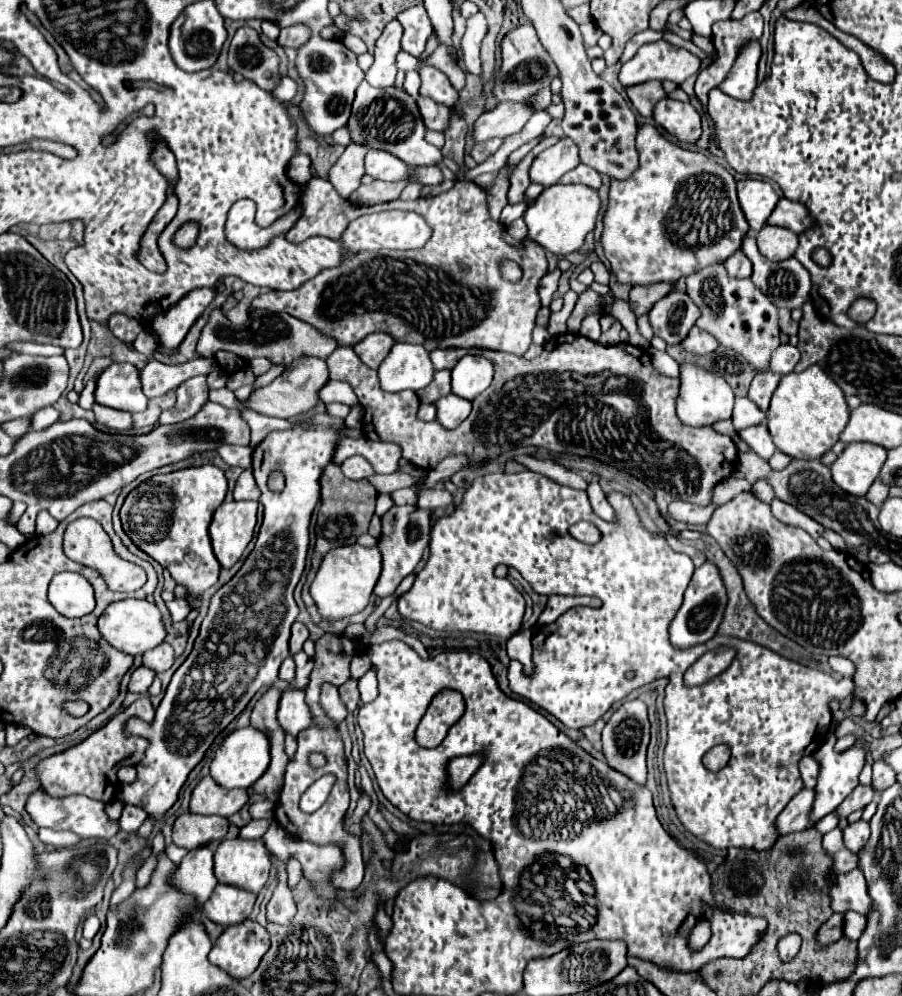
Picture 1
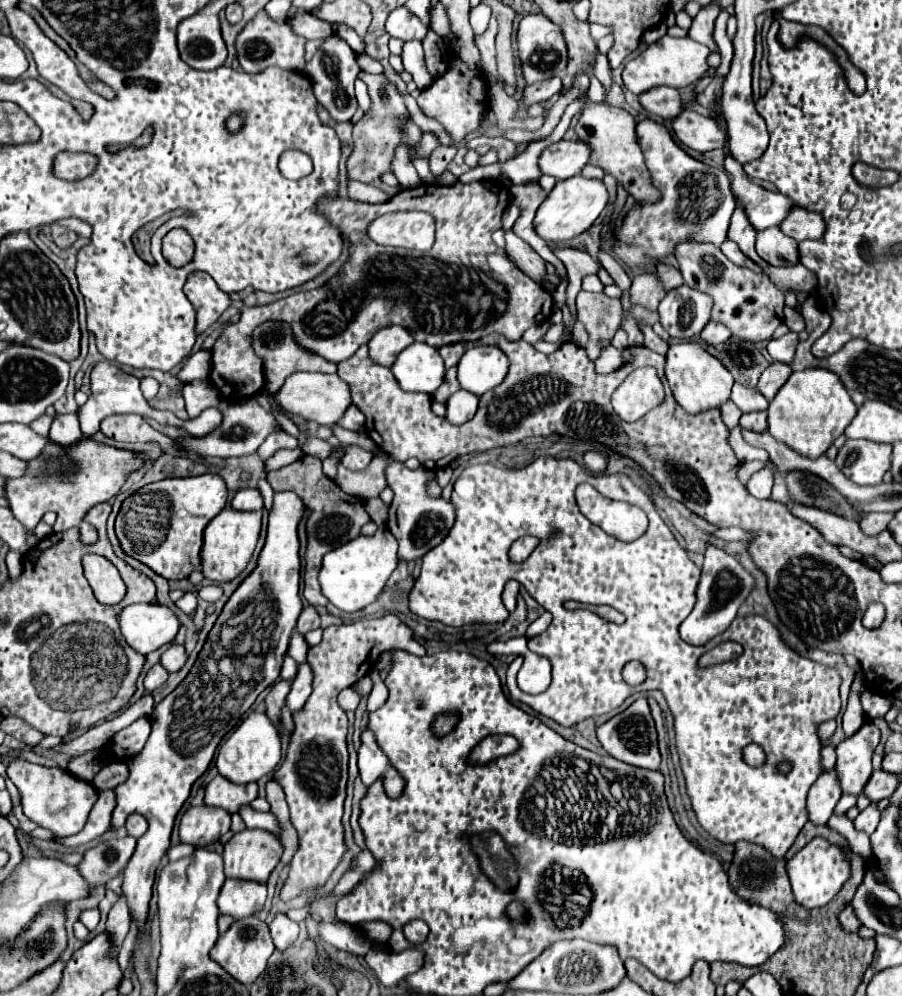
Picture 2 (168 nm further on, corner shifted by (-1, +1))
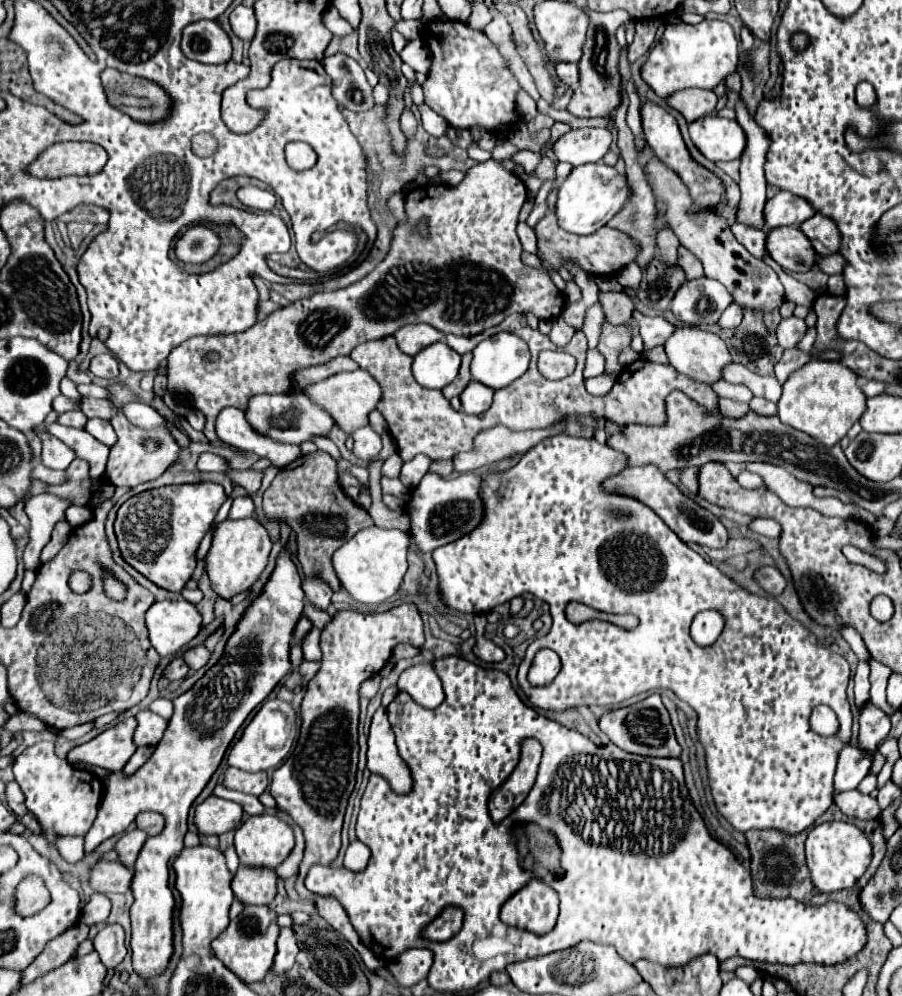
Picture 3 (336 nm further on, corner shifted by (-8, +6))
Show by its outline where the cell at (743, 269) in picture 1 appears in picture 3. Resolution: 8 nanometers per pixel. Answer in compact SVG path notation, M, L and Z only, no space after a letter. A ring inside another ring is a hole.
M736 224L736 226L730 226L734 238L746 246L746 250L754 256L754 258L764 258L764 238L766 238L766 232L764 230L756 230L756 228L750 228L750 226L744 226L744 224Z

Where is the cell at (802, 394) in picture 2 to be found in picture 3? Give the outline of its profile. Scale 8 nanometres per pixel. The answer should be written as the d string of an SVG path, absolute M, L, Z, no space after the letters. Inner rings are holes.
M812 358L804 368L792 372L792 378L784 382L782 398L778 400L780 422L824 442L824 446L838 444L850 426L866 410L866 396L858 388L858 376L840 362L826 362Z

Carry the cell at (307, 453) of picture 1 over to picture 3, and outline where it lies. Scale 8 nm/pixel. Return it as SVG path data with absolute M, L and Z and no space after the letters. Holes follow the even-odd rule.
M286 544L280 550L276 568L270 574L264 590L244 610L240 622L236 624L236 630L230 634L222 658L188 692L174 698L174 714L168 720L164 738L158 742L154 754L132 776L114 780L112 774L104 782L104 796L98 818L86 834L86 852L92 852L106 838L124 832L142 810L154 810L166 820L164 830L146 840L142 854L138 854L138 860L134 864L130 948L134 970L142 978L160 974L172 954L174 896L168 888L168 860L176 858L184 848L182 840L188 830L188 810L216 772L236 730L244 724L248 714L266 700L274 686L290 672L290 638L296 622L302 616L302 610L302 578Z

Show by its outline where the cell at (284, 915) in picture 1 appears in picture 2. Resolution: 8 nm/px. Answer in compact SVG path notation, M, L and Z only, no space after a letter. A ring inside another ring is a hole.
M277 915L273 919L273 923L269 925L269 929L271 929L273 943L275 943L275 951L285 951L287 947L291 947L295 943L295 939L299 935L297 923L285 915Z

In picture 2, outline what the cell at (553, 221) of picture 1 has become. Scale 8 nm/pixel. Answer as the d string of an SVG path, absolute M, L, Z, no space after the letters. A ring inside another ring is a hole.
M577 175L565 181L557 181L553 191L547 195L547 199L537 209L535 231L545 241L553 241L555 245L565 245L569 239L581 235L595 223L595 219L607 207L607 201L609 201L609 193L603 181L599 179L583 179L581 175Z

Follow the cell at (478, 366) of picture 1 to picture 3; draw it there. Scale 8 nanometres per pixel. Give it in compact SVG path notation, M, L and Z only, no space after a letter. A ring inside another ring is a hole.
M500 332L472 350L472 378L488 388L504 388L528 370L530 352L522 338Z

